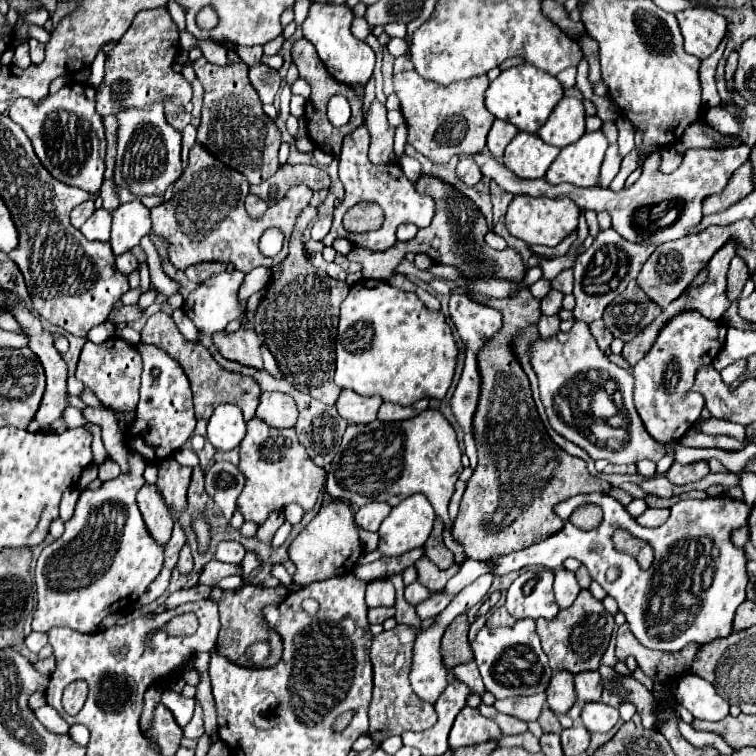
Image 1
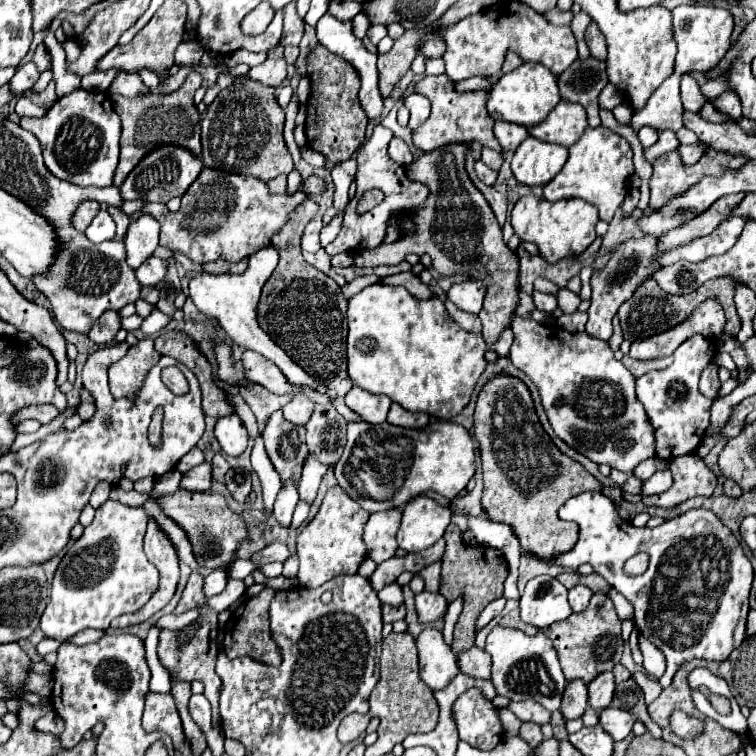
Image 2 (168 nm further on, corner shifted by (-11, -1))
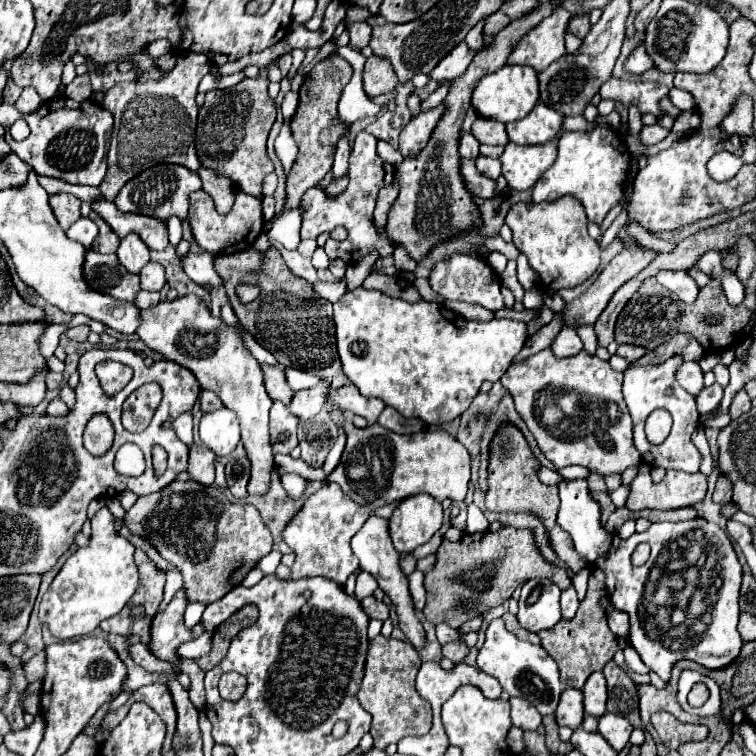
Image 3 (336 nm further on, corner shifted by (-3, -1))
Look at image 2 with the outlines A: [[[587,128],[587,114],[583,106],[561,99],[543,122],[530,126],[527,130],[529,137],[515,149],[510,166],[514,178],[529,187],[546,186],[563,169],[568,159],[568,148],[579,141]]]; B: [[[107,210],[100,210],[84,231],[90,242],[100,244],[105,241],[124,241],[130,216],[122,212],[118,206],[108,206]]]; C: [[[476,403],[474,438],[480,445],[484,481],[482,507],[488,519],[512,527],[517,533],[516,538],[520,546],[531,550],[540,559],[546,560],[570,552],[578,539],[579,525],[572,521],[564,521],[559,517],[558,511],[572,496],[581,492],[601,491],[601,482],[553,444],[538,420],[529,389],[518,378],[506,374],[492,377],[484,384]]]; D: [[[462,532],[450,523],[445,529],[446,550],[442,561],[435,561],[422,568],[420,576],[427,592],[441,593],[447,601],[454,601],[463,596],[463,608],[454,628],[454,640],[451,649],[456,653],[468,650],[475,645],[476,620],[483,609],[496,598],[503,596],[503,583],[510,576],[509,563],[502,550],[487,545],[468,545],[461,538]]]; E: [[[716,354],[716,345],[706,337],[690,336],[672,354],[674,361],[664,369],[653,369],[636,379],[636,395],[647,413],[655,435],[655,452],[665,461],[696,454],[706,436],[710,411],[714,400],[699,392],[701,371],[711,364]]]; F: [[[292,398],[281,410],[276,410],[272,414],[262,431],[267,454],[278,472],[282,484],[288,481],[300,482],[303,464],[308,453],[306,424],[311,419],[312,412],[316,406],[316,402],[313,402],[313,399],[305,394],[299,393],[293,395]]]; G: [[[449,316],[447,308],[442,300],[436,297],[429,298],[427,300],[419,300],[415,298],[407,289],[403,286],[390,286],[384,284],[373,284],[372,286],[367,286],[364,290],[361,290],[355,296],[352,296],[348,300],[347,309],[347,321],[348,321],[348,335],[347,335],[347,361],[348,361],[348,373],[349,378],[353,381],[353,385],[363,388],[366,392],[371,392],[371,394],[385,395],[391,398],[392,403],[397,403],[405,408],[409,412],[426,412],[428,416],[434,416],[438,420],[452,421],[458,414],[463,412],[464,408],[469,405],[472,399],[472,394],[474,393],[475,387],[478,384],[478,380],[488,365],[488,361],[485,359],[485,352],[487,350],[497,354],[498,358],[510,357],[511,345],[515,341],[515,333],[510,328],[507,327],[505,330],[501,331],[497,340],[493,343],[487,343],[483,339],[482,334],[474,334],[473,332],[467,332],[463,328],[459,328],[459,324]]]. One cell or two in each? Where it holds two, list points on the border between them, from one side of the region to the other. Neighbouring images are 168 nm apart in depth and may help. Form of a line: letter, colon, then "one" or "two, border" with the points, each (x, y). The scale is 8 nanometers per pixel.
A: two, border (529, 137), (536, 137), (542, 141), (564, 145), (567, 149)
B: two, border (107, 210), (115, 224), (114, 240)
C: one
D: two, border (442, 561), (438, 586), (439, 592)
E: one
F: two, border (282, 409), (282, 414), (286, 419), (295, 424), (305, 425)
G: one

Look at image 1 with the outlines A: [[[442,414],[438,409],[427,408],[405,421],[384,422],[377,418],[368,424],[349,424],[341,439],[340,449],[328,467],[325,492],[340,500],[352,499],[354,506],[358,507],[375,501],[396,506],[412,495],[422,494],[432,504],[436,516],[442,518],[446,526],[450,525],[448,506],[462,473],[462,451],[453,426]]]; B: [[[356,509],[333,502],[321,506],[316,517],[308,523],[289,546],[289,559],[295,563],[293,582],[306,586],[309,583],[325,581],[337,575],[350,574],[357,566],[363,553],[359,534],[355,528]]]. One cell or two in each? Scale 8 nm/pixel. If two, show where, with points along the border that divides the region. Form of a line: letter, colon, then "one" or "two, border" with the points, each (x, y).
A: one
B: one

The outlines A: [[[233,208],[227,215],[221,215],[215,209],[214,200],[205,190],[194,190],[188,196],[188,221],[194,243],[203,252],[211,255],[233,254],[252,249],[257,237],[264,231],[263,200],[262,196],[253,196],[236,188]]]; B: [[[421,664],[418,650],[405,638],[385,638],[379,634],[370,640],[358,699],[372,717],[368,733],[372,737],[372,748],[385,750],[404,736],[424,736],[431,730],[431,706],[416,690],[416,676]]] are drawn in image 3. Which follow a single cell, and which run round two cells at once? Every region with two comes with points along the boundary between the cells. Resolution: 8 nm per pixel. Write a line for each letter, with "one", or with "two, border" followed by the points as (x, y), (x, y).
A: one
B: one

